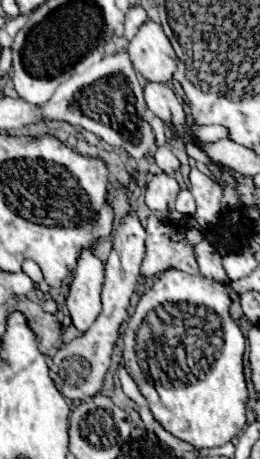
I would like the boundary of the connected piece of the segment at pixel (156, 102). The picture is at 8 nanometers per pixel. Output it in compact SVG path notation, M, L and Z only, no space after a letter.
M146 83L144 97L146 97L148 109L154 115L158 115L164 123L168 123L168 125L172 125L174 129L180 131L180 127L186 123L184 111L182 111L182 105L176 99L174 91L168 85L164 85L164 83Z

